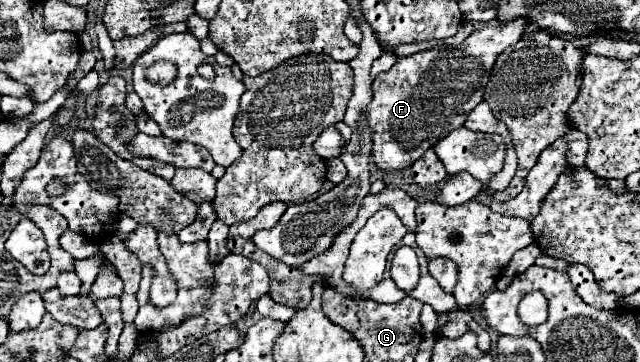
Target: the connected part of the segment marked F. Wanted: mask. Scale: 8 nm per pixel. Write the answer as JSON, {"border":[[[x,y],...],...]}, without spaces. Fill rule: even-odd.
{"border":[[[515,20],[509,24],[495,22],[493,26],[483,26],[481,30],[475,30],[459,46],[439,46],[433,50],[417,52],[409,58],[399,58],[391,70],[381,72],[375,78],[373,100],[367,110],[367,118],[371,124],[371,132],[373,132],[373,156],[371,158],[377,164],[377,168],[381,168],[385,172],[409,168],[415,160],[419,160],[423,156],[425,150],[433,148],[449,132],[461,128],[465,124],[469,112],[483,100],[483,90],[485,90],[485,84],[489,80],[491,68],[493,68],[497,56],[505,48],[509,48],[521,40],[525,26],[527,26],[527,22],[523,22],[523,20]]]}

